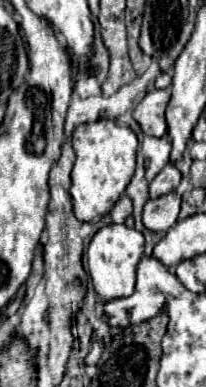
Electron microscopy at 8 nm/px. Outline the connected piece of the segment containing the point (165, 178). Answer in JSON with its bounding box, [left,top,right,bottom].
[150,164,182,198]

